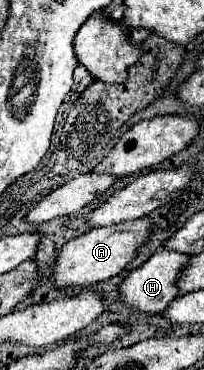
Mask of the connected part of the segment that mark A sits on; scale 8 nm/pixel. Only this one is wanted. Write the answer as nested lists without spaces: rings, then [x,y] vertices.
[[[134,219],[126,223],[118,223],[112,227],[100,227],[100,229],[88,229],[86,233],[70,239],[64,243],[64,247],[56,253],[56,261],[50,269],[50,281],[56,289],[64,291],[68,287],[92,287],[104,279],[110,279],[118,271],[122,271],[134,257],[136,249],[144,239],[148,237],[148,219]]]

